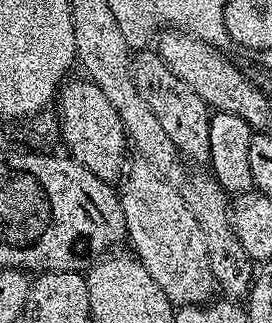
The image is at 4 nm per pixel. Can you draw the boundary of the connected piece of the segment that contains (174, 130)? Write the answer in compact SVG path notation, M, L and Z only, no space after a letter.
M153 50L142 51L139 55L137 52L132 59L132 70L140 97L144 97L144 101L148 101L148 109L156 113L160 126L164 128L164 133L168 133L179 156L194 163L209 164L208 125L211 108L199 95L192 93L192 89L188 89L188 85L184 85L184 81L180 81L180 77L176 77L176 73L172 73L172 69L168 69L168 65L164 65L162 58Z

